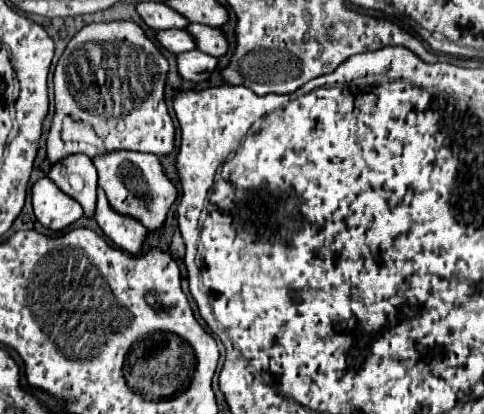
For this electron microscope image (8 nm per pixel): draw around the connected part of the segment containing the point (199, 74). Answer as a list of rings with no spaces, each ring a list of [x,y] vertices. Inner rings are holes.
[[[199,49],[187,51],[185,55],[177,55],[177,65],[179,65],[179,75],[187,81],[193,83],[201,83],[207,81],[211,77],[211,73],[215,71],[219,59],[201,53]]]

